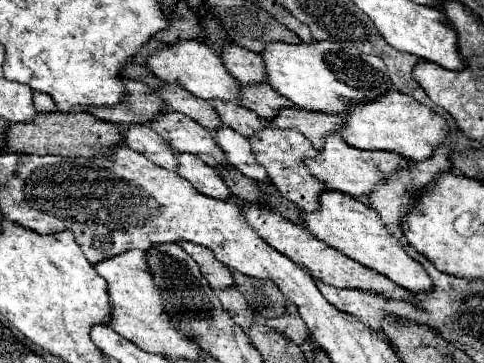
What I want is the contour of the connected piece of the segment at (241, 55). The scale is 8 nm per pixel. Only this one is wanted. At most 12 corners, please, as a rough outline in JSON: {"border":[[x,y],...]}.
{"border":[[225,45],[223,65],[241,83],[265,79],[259,53]]}

